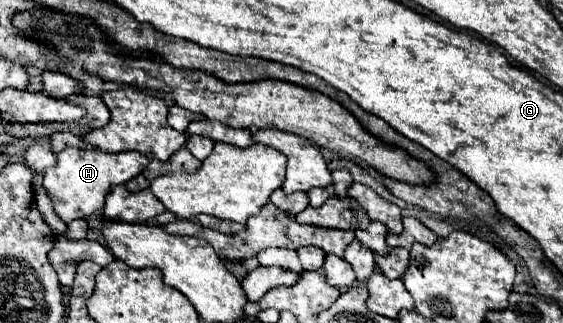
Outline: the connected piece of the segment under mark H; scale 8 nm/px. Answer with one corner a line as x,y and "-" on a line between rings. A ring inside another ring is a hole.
65,148
65,152
57,154
57,164
45,170
43,188
49,192
57,216
69,224
77,218
87,218
93,212
101,210
111,188
139,176
147,168
147,164
149,164
149,158
141,152
109,154
95,148
93,150

